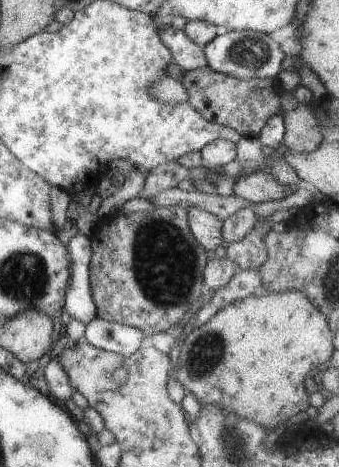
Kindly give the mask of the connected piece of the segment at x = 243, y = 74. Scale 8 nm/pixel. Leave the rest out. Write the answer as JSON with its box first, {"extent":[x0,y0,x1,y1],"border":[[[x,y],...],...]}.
{"extent":[204,30,285,80],"border":[[[253,30],[227,31],[217,35],[204,46],[204,52],[209,69],[240,80],[279,78],[281,65],[285,61],[284,51],[277,41],[273,40],[269,34]]]}

